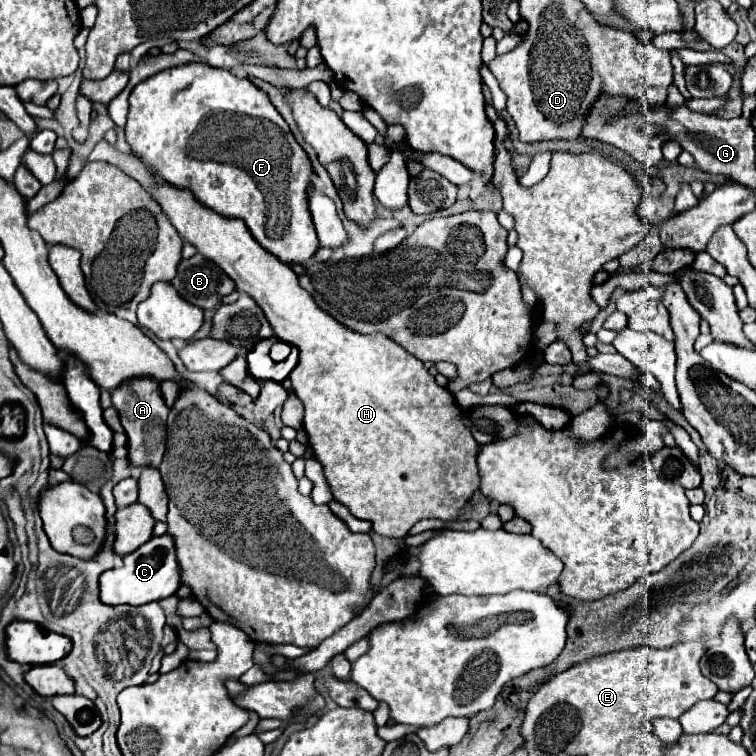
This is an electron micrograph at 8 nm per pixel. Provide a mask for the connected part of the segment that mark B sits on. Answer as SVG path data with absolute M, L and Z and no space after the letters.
M202 254L182 260L172 284L184 300L204 310L216 308L224 296L236 290L234 280Z

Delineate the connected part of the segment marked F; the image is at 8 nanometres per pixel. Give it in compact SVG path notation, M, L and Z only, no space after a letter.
M204 62L174 66L150 76L130 94L126 140L156 176L178 188L190 188L196 198L214 212L244 220L256 242L282 262L302 264L318 250L308 208L308 188L314 166L294 140L284 118L272 106L268 94L248 78L238 78L226 68L214 68Z

